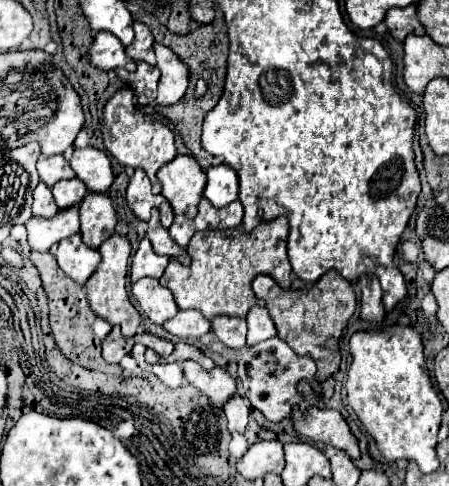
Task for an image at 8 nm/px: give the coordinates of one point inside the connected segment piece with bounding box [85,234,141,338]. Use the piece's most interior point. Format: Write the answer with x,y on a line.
106,293

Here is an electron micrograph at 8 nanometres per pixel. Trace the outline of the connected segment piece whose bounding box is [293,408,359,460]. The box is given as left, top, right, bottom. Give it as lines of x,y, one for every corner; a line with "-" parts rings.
313,408
313,418
305,416
303,412
295,412
293,426
301,438
307,438
311,442
323,442
325,446
339,448
351,460
359,458
357,440
337,410

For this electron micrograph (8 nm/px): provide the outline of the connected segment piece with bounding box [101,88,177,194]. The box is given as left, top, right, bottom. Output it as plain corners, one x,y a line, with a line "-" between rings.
123,88
123,90
115,92
113,98
105,104
105,110
103,110
103,132
101,134
103,134
103,142
105,142
107,152
123,166
143,168
147,172
151,184
153,184
153,192
159,194
161,192
161,184
155,178
155,172
163,164
171,162
177,156
175,138
173,138
173,132
165,124
161,124
153,116
147,116
147,114
143,114
143,112
139,112
135,108
135,100
133,100
131,88

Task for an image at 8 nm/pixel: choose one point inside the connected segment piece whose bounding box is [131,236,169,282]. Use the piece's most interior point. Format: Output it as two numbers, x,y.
145,262

